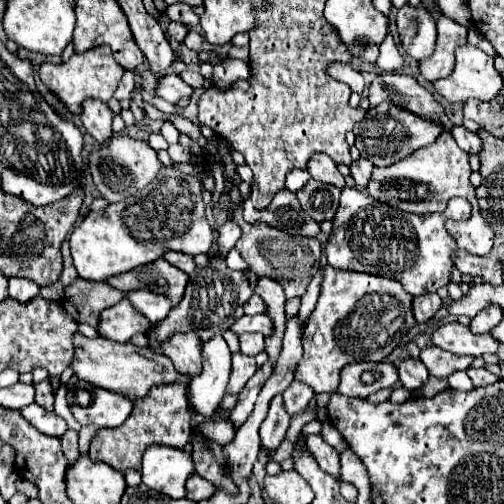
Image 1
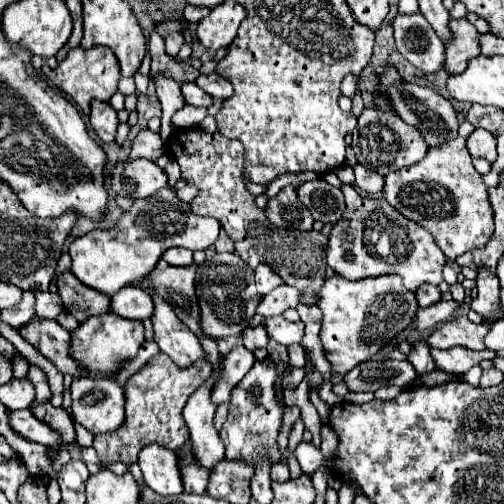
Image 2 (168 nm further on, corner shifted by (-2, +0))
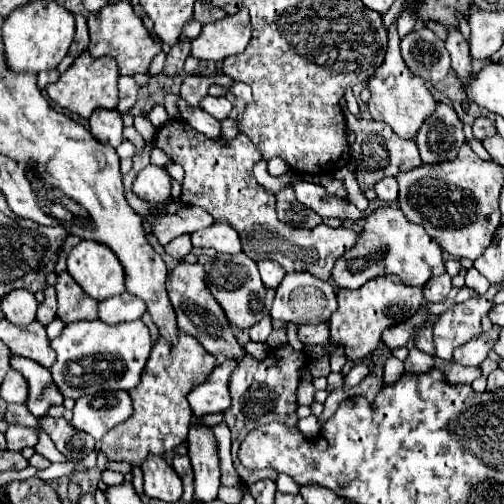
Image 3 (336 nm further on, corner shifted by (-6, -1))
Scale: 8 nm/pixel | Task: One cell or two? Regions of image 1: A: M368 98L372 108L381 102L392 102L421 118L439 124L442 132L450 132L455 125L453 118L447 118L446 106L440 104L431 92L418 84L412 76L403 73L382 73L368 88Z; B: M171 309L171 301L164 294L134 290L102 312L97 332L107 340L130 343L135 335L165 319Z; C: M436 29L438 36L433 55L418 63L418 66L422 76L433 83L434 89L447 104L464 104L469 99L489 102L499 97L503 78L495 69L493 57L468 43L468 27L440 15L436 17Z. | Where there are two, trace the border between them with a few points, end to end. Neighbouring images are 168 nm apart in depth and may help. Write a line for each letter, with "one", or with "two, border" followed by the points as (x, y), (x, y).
A: one
B: two, border (124, 298), (139, 311), (152, 325)
C: two, border (468, 43), (459, 45), (454, 50), (455, 62), (451, 73), (432, 82)

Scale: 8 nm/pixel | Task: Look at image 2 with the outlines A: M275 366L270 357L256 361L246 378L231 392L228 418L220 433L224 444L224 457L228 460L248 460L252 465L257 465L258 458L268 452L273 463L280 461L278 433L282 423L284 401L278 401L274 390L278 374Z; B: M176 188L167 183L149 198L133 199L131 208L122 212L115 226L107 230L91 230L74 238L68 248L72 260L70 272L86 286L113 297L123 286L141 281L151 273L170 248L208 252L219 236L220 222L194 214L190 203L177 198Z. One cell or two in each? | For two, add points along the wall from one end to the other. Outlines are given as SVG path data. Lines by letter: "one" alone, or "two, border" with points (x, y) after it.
A: one
B: one

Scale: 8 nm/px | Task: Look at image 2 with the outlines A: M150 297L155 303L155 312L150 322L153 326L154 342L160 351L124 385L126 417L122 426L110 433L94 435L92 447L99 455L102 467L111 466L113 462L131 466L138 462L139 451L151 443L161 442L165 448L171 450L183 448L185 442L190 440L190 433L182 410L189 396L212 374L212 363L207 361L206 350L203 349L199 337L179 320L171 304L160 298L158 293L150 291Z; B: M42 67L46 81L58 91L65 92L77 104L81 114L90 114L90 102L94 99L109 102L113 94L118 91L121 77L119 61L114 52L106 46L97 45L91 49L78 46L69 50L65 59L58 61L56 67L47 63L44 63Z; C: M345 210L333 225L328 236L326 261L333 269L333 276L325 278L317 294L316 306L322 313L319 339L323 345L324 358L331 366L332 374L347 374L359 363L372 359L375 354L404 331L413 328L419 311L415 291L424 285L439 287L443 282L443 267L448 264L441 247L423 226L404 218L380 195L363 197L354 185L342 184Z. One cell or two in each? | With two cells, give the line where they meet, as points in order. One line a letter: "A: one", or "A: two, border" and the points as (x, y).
A: two, border (159, 351), (162, 351), (181, 367), (187, 367), (195, 361), (206, 359)
B: one
C: two, border (335, 273), (348, 280), (396, 274), (402, 283), (413, 293)

